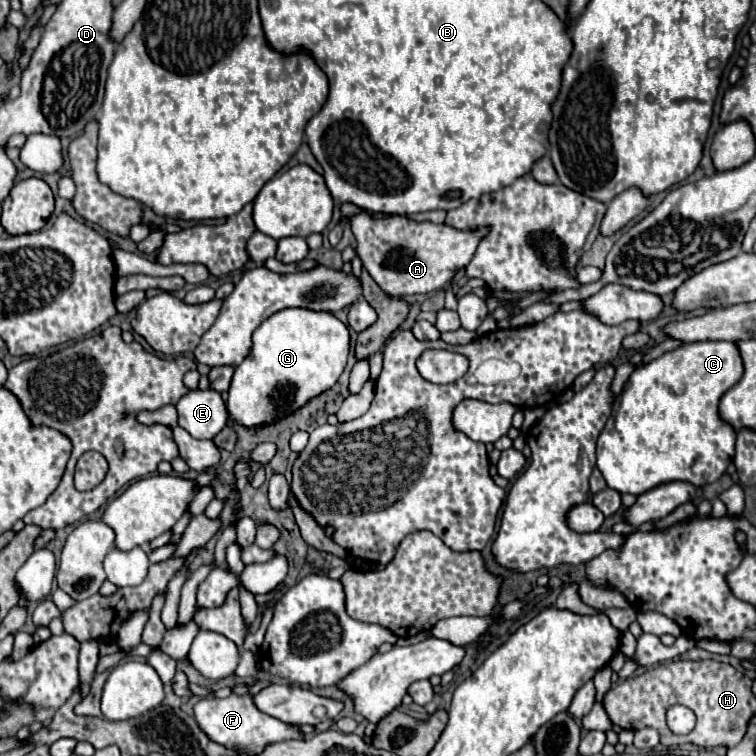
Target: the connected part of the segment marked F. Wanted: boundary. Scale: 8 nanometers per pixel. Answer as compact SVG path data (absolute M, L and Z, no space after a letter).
M230 695L226 699L216 699L216 697L200 699L194 705L194 715L198 725L204 729L204 733L208 733L208 737L212 737L212 741L222 745L232 745L234 749L244 749L246 753L260 753L260 749L264 749L264 745L272 741L302 737L302 733L298 733L294 725L286 725L266 713L260 713L256 705L252 705L252 695L242 695L242 697Z

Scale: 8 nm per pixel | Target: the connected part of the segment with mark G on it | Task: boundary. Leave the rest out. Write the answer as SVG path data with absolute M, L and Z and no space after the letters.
M282 309L256 329L252 343L250 355L234 371L226 409L232 423L256 431L296 413L338 383L348 363L350 331L332 313Z

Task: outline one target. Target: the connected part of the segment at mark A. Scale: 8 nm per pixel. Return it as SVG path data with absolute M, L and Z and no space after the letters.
M366 211L352 215L350 227L358 241L356 251L362 259L362 265L368 269L380 289L388 291L390 297L406 297L414 293L442 289L454 279L456 271L466 269L480 241L490 233L490 227L456 229L446 223L418 223L400 215L388 215L378 219Z

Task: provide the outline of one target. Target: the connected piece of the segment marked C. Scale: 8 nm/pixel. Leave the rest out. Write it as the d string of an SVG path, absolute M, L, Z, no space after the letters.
M730 341L688 343L636 369L620 393L614 415L606 421L596 441L596 465L608 487L618 493L642 495L670 481L688 481L698 487L718 481L734 457L736 441L734 427L718 413L718 401L742 373L740 353Z

